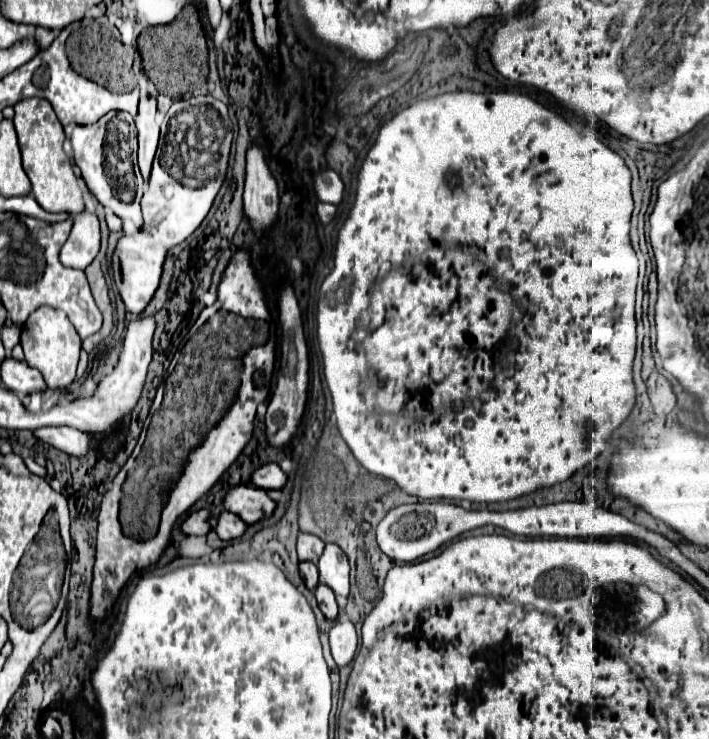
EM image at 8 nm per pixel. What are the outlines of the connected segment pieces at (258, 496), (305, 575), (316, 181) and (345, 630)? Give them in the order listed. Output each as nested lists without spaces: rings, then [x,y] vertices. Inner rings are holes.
[[[235,486],[229,488],[223,498],[223,508],[237,514],[247,524],[253,524],[265,516],[271,516],[275,502],[267,496],[265,490],[255,486]]]
[[[299,562],[299,572],[301,572],[301,578],[307,584],[307,588],[313,590],[317,586],[317,582],[319,582],[317,566],[313,562]]]
[[[323,170],[313,176],[313,188],[321,202],[339,204],[343,198],[343,182],[333,170]]]
[[[337,622],[331,632],[329,632],[329,642],[331,642],[331,654],[337,662],[337,666],[345,666],[353,660],[355,652],[357,652],[357,632],[353,622]]]

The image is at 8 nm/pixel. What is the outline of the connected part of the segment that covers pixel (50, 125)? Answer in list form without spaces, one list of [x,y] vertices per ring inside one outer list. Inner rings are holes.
[[[25,98],[15,104],[15,116],[13,116],[15,132],[19,138],[19,148],[23,156],[23,168],[31,180],[31,192],[41,208],[47,212],[69,212],[71,216],[85,210],[83,204],[83,192],[77,184],[77,178],[73,174],[73,166],[63,152],[63,126],[57,120],[49,100],[45,98]]]

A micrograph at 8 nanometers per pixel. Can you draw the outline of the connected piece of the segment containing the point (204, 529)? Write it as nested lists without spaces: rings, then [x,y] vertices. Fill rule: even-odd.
[[[197,510],[191,512],[183,522],[181,522],[181,532],[183,534],[193,534],[193,536],[205,536],[211,526],[209,526],[209,512],[207,510]]]

